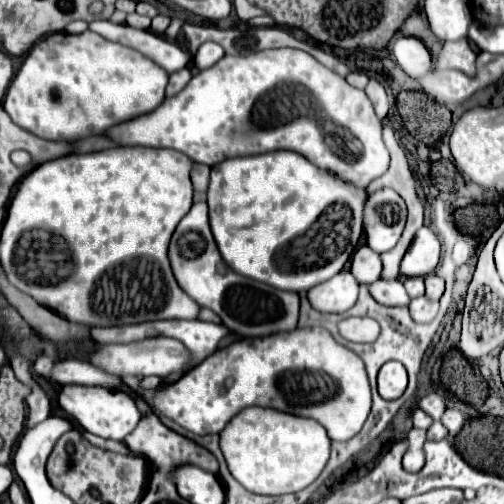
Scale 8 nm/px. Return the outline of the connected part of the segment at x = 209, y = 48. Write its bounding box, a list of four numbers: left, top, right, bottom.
[194,42,224,70]

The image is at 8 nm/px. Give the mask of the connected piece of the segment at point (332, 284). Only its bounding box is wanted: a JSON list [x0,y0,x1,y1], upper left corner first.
[308,270,358,312]

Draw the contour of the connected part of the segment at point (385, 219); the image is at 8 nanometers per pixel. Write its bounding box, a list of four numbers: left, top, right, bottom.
[364,188,406,254]

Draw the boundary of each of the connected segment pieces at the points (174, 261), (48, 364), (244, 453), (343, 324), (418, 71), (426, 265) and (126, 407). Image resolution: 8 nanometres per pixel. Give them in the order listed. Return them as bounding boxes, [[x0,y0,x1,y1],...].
[[170,202,300,338],[34,356,56,380],[220,408,330,496],[338,318,380,342],[392,36,432,78],[400,226,440,276],[58,384,140,442]]

